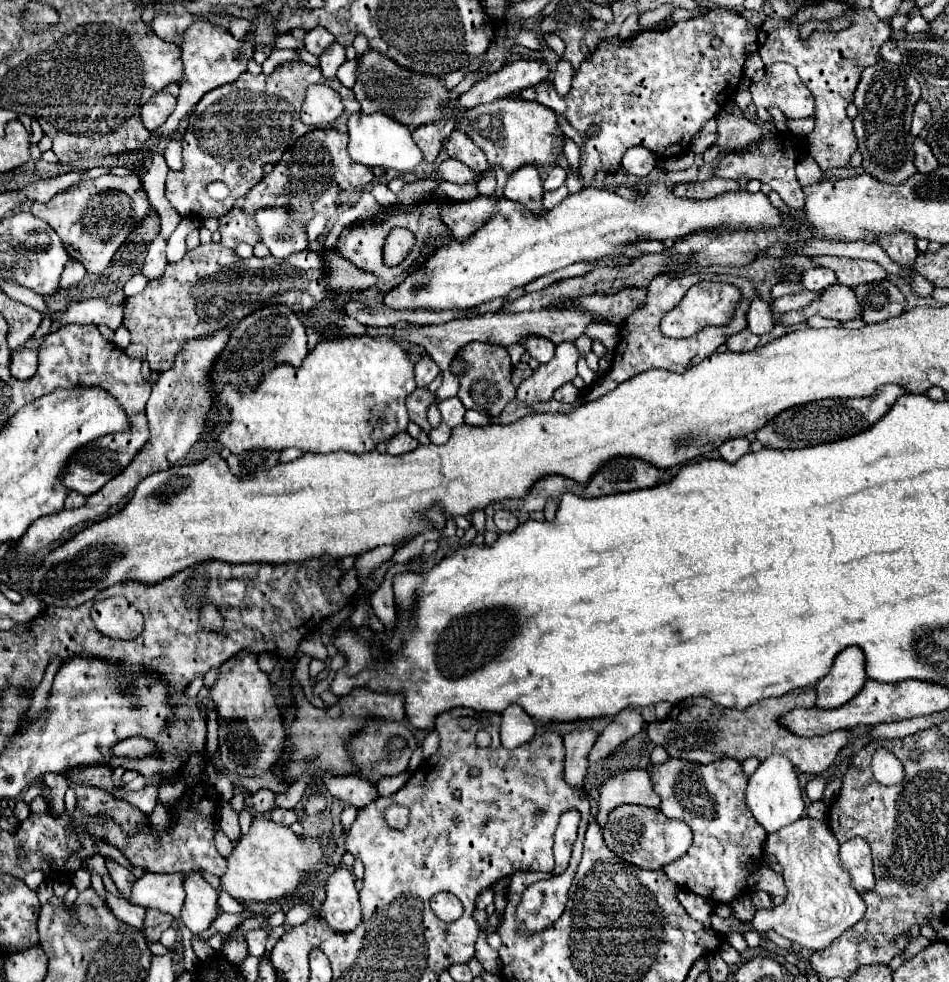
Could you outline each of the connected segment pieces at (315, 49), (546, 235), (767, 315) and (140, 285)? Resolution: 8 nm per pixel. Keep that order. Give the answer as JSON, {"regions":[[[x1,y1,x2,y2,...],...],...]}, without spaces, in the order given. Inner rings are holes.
{"regions":[[[317,26,317,28,313,28,311,32,307,32,307,36,305,36,305,48,307,48,307,52,319,56,319,54,323,54,323,50,325,50,333,40,335,40,335,38,333,38,333,34,331,34,329,30,325,30,323,26]],[[653,184,649,192,641,196,641,200,625,200,617,192,599,190,599,188,585,188,579,194,567,196,561,204,553,210,535,216,529,214,519,202,499,200,497,210,487,218,487,222,477,228,465,242,449,240,447,244,439,246,415,272,411,272,399,286,385,294,383,304,393,310,467,310,475,308,483,302,493,298,507,296,513,288,521,288,543,274,561,270,575,262,587,260,603,260,603,258,617,258,625,254,635,240,677,240,691,232,715,230,715,228,749,228,755,230,759,226,779,226,779,210,775,210,769,198,763,192,749,194,747,190,727,192,711,200,689,200,677,198,665,184]],[[755,298,749,306,749,330,761,336,761,334,769,334,775,324,777,322,775,322,771,306,765,300]],[[135,274,125,286,123,286,123,290,125,290,125,296,129,298,129,296,135,296,135,294,141,294,143,292,143,288,147,286,147,280,145,280,145,276,141,276,141,274]]]}

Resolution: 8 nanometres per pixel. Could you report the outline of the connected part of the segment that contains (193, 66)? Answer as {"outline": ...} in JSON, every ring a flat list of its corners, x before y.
{"outline":[[195,20,187,32,183,34,183,44,181,44,181,52,183,52,183,64,185,64,185,80,179,84,181,94,177,100,177,108,175,112,155,130,155,134,159,138,173,138,173,134,179,128,181,118,211,90,223,86,223,84,231,84,235,82,245,70,247,70,247,62,253,58,253,44,245,42,245,40,235,40,225,28,221,26,213,26,207,20]]}

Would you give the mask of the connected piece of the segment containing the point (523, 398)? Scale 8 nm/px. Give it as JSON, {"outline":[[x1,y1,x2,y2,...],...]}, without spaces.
{"outline":[[561,342,555,350,555,356,521,382,517,390,517,400,523,404,549,400,559,386,571,382,577,376,577,360,577,346,573,342]]}

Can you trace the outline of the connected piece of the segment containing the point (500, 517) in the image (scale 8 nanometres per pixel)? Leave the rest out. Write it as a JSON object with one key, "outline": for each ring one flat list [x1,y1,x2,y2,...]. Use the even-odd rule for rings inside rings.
{"outline":[[505,510,495,512,493,520,495,520,495,526,497,526,501,532,511,532,511,530,515,530,515,528,519,526,519,518,513,516,511,512,505,512]]}

